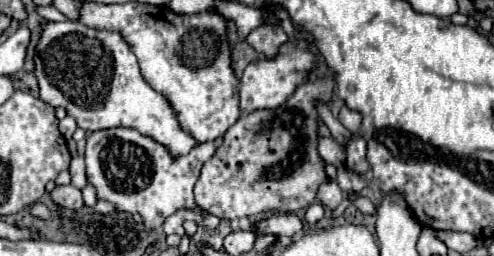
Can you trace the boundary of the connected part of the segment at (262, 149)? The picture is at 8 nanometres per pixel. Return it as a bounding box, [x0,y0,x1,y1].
[194,73,334,219]

